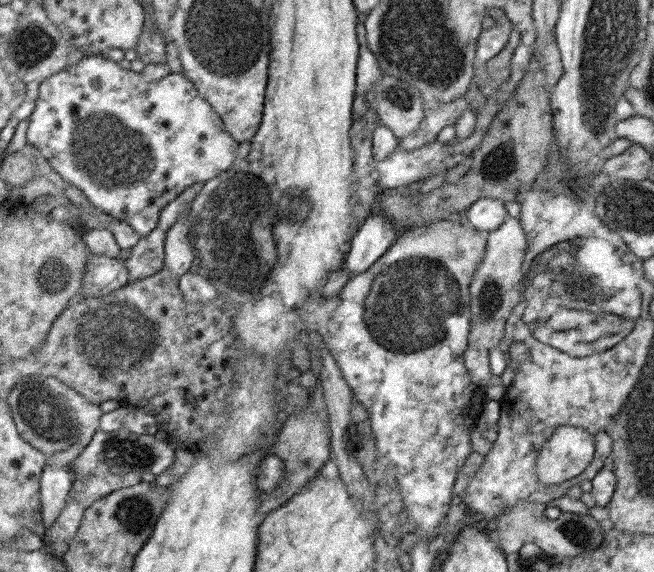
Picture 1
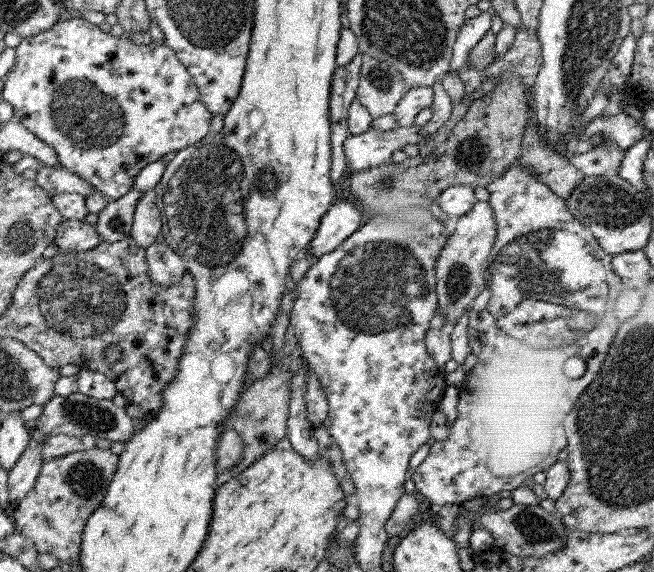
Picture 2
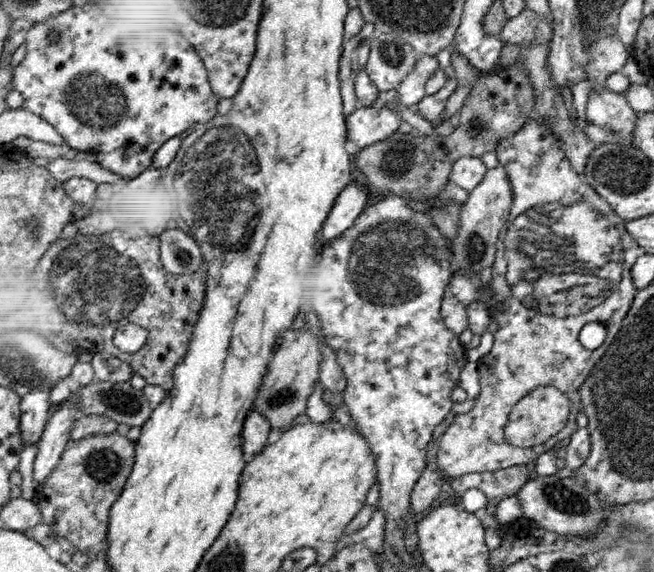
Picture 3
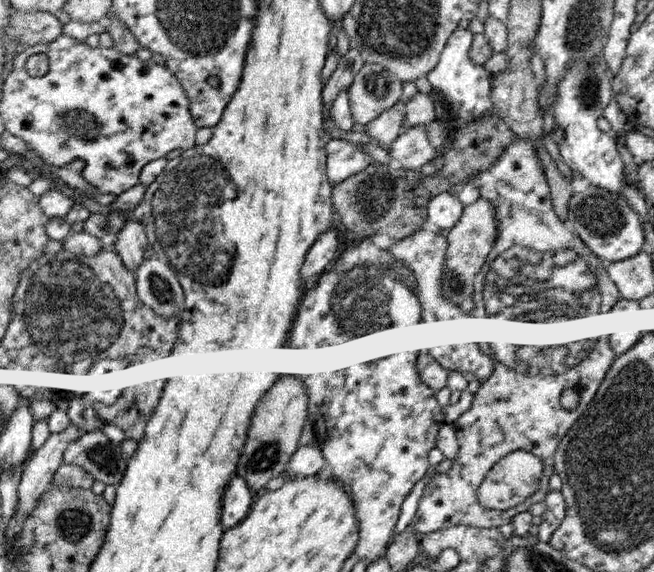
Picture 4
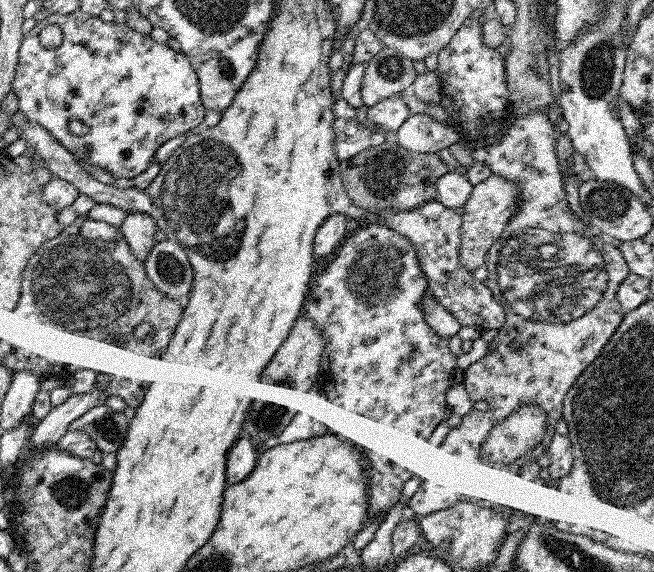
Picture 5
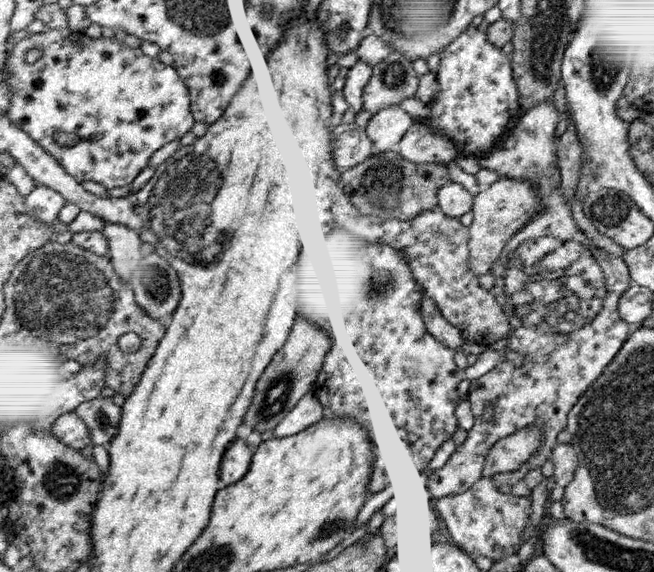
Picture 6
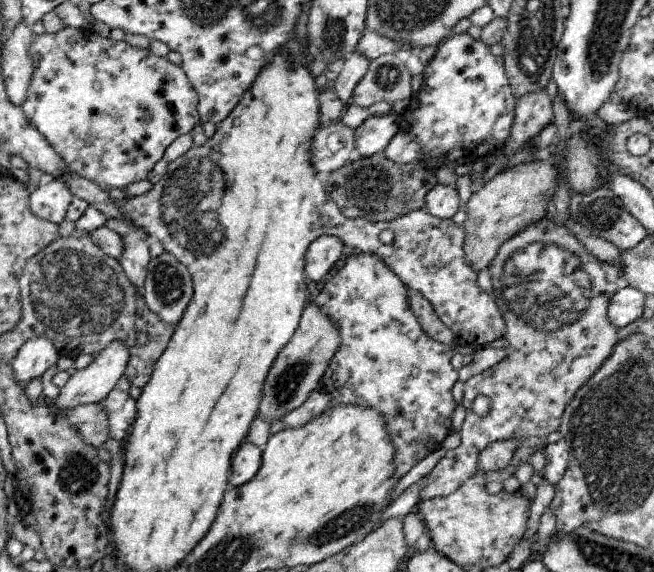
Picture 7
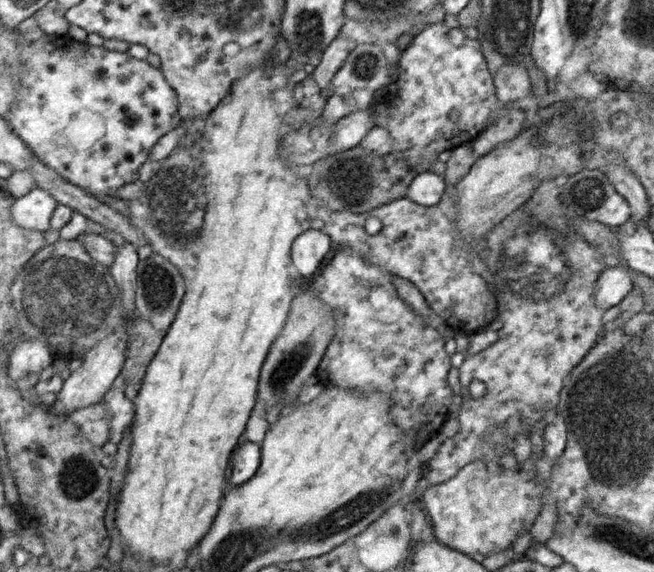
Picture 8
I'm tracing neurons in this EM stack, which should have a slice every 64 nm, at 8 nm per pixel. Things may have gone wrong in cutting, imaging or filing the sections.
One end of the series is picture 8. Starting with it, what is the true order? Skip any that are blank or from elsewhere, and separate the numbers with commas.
8, 7, 6, 5, 4, 3, 2, 1

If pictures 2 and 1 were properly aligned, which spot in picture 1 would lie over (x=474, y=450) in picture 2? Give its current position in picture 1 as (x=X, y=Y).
(x=518, y=462)

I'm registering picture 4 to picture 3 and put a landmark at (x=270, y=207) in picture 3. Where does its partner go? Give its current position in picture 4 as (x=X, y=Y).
(x=249, y=240)

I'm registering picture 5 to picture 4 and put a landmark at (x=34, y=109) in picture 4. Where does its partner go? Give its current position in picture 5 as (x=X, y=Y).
(x=47, y=87)

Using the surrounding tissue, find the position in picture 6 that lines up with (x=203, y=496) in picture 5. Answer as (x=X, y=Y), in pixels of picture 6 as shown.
(x=194, y=494)

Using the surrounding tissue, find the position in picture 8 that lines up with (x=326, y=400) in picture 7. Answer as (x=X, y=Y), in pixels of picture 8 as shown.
(x=322, y=393)

